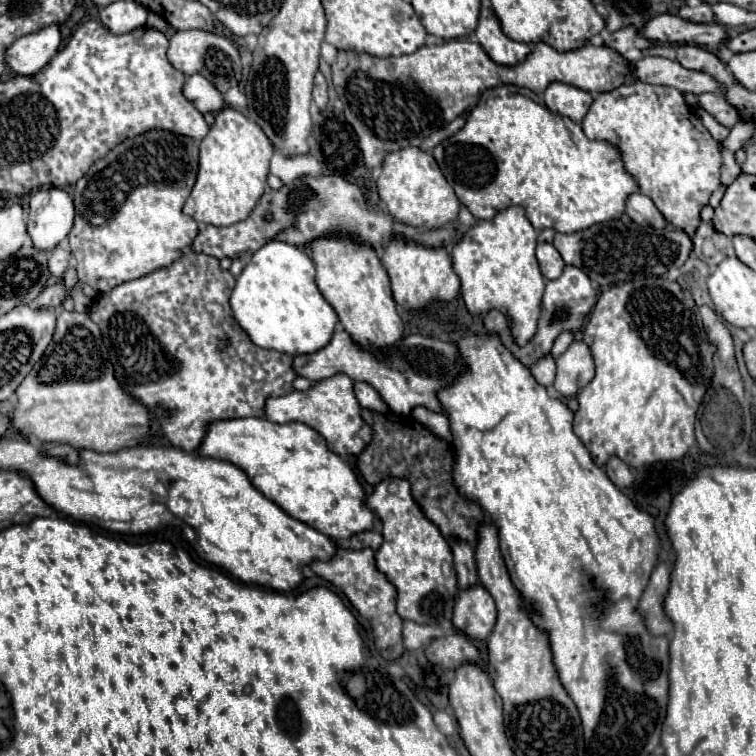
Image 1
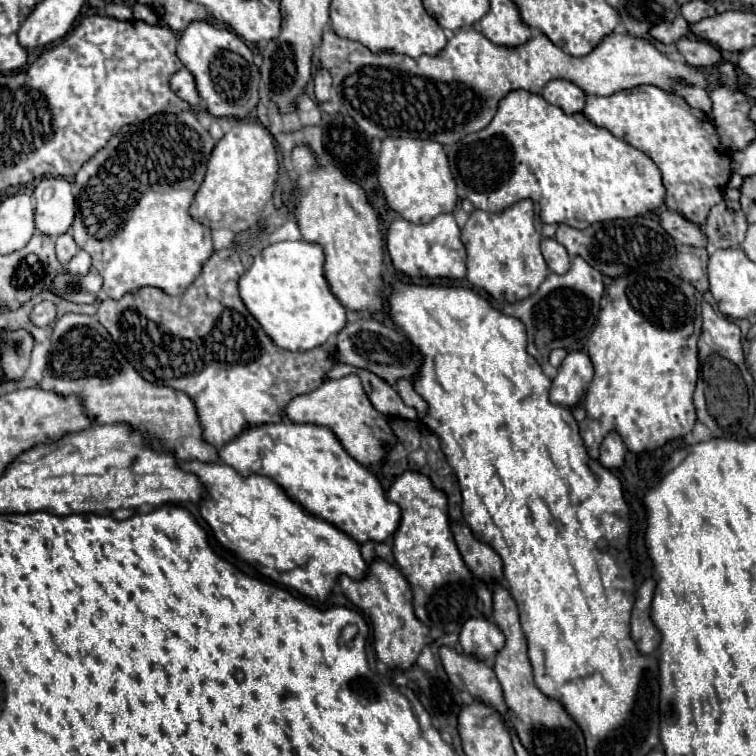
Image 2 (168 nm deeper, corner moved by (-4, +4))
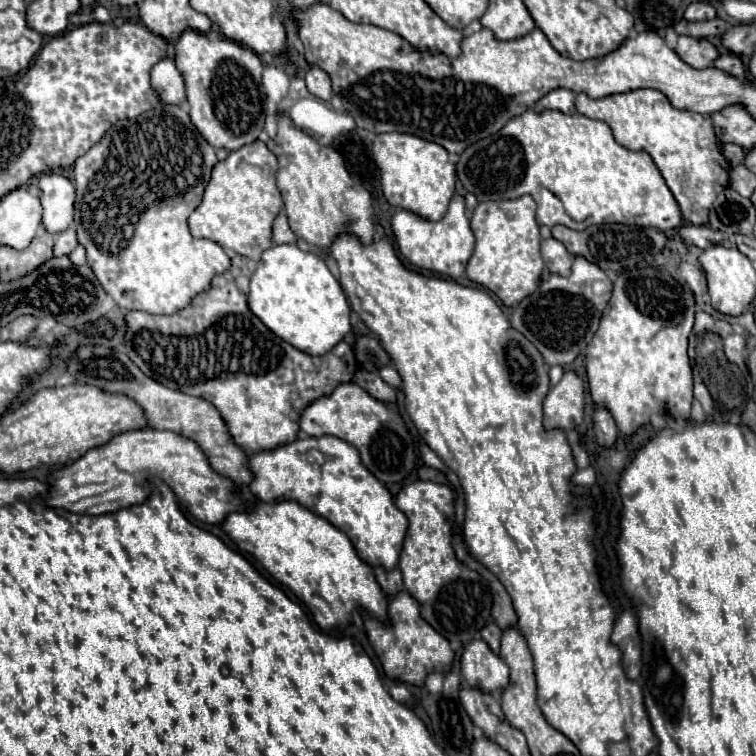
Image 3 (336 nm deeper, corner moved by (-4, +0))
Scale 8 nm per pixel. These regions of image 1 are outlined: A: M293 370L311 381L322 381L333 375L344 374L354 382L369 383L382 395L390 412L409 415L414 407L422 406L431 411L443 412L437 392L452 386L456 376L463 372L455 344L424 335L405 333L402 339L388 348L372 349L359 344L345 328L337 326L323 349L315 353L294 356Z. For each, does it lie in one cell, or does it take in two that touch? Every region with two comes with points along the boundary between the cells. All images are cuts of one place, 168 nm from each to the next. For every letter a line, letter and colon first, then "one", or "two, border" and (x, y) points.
A: one

